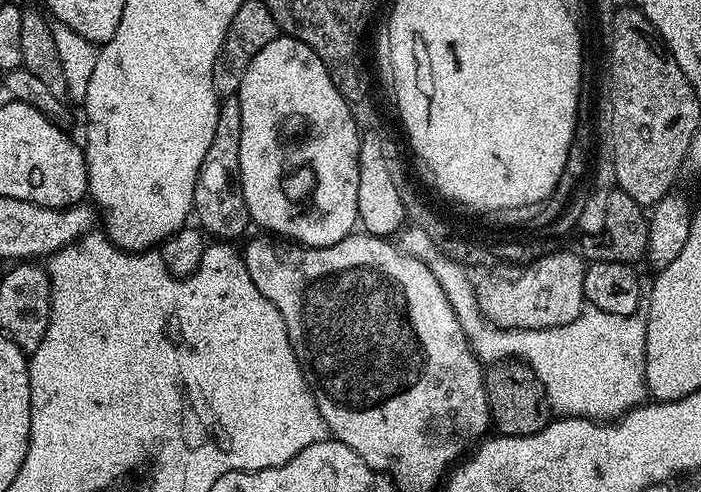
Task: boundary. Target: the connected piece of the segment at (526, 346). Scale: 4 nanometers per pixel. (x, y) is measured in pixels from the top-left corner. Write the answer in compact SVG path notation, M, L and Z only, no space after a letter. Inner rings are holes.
M410 228L403 233L403 236L405 235L404 244L402 243L403 251L431 266L434 278L439 282L440 289L446 294L456 315L456 321L460 323L464 336L468 339L468 347L472 349L472 354L477 360L488 366L511 359L530 365L534 374L538 374L538 378L546 390L548 404L553 413L559 414L561 417L583 416L586 420L612 422L623 416L624 413L632 411L633 408L639 408L641 404L645 403L644 363L646 362L646 326L648 322L643 315L623 316L622 314L585 310L578 318L574 318L574 322L557 328L539 328L538 330L497 328L481 314L476 301L476 287L471 284L471 278L464 274L462 266L452 260L441 262L442 256L433 237L431 235L428 237L420 228Z

